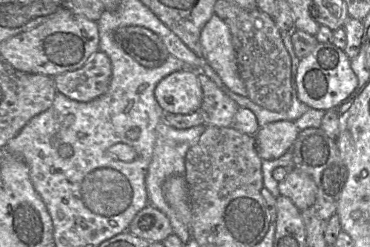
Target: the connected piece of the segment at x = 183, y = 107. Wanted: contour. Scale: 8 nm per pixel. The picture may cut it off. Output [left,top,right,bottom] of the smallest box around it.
[154,69,203,114]

